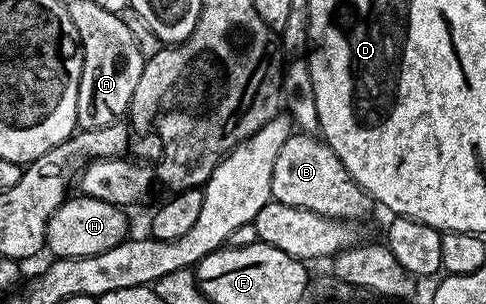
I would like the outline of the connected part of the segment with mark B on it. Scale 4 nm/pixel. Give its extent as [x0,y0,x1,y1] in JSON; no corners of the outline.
[270,130,372,222]

